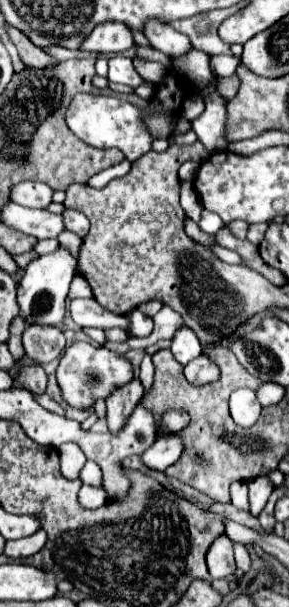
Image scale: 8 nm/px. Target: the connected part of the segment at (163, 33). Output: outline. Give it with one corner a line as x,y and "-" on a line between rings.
154,21
154,25
150,25
144,35
150,39
154,49
162,51
170,59
180,59
192,49
192,43
184,33
178,33
176,29
170,29
170,25
162,25
160,21

